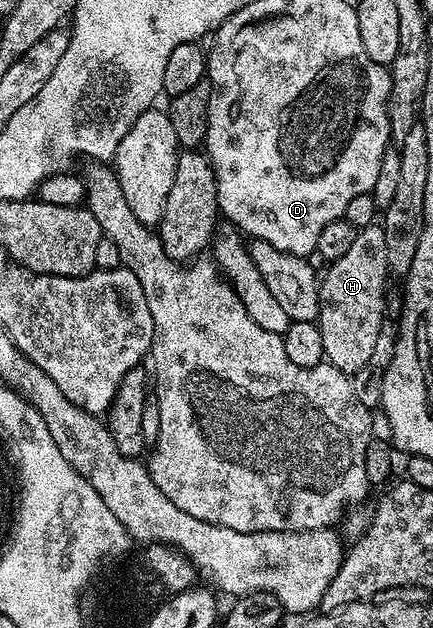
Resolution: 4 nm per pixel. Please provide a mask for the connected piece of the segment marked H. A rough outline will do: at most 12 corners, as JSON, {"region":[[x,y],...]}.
{"region":[[381,224],[329,262],[316,322],[325,360],[355,375],[388,312]]}

